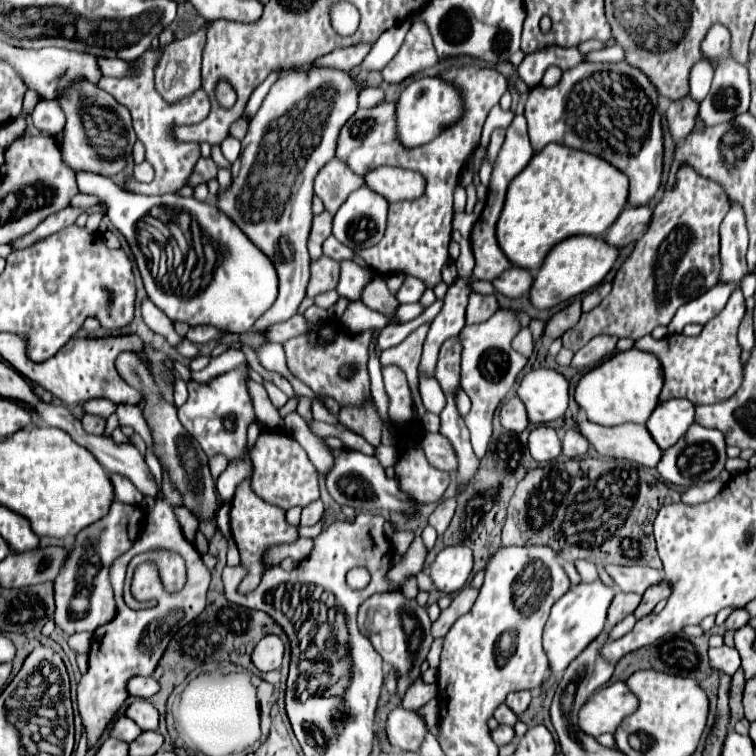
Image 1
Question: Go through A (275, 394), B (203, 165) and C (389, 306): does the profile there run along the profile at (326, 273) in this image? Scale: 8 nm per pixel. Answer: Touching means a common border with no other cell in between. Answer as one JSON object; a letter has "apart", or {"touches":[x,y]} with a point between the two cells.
{"A":"apart","B":"apart","C":"apart"}

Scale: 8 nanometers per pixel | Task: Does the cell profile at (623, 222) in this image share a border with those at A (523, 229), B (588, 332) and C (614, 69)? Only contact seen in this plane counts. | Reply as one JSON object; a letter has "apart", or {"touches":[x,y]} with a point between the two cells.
{"A":{"touches":[614,220]},"B":{"touches":[646,228]},"C":{"touches":[637,206]}}

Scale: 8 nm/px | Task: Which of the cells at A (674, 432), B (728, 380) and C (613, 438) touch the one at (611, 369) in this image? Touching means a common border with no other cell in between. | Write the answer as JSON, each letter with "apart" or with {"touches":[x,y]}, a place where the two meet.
{"A":{"touches":[651,412]},"B":{"touches":[660,367]},"C":{"touches":[613,425]}}

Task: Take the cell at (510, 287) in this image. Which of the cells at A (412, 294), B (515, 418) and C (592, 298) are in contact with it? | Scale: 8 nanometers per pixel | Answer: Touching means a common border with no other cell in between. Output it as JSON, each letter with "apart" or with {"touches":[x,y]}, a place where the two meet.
{"A":"apart","B":"apart","C":"apart"}

